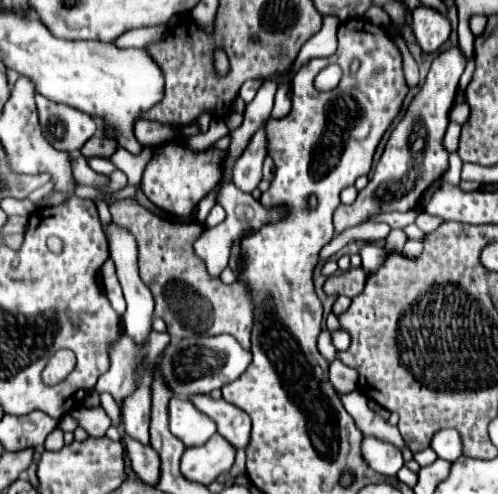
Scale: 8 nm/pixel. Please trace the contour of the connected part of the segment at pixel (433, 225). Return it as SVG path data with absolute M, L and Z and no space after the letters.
M421 213L419 217L417 217L417 227L421 229L421 231L425 231L425 233L433 233L441 223L445 223L445 219L441 219L441 217L433 217L433 215L429 215L429 213Z

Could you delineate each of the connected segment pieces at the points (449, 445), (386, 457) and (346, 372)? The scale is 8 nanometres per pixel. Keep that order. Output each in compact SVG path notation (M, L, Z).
M443 429L433 435L431 449L437 453L437 457L453 463L461 457L461 437L455 433L455 429Z
M363 437L363 455L367 457L367 463L371 465L371 469L375 471L383 469L377 473L385 477L395 477L397 471L403 467L401 451L391 443L379 441L375 437Z
M335 359L331 363L329 379L331 379L337 393L351 393L351 391L357 389L357 373L355 373L355 369L343 365L339 359Z

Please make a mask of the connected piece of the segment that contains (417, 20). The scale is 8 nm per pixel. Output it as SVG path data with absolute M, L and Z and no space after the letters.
M419 5L417 9L411 11L411 17L413 17L411 29L425 53L435 53L449 39L451 23L437 9Z

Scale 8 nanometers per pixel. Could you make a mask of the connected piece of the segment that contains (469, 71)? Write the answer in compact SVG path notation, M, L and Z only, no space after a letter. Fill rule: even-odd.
M469 57L469 59L467 59L467 67L465 67L465 71L463 71L463 75L461 75L461 81L459 81L459 89L461 89L461 91L467 89L471 77L473 77L473 71L475 71L475 57Z

